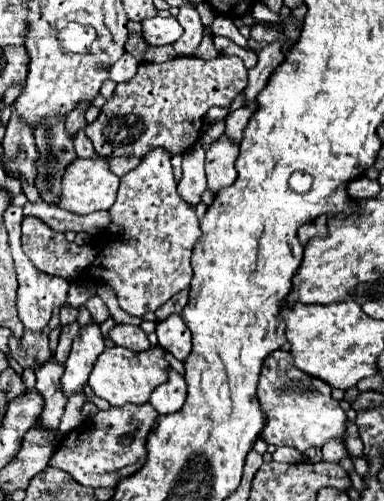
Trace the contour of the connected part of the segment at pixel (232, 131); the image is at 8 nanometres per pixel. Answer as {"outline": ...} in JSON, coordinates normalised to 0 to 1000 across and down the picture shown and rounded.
{"outline":[[[651,208],[651,212],[635,212],[635,216],[594,228],[583,267],[589,267],[589,275],[594,275],[604,287],[620,287],[620,283],[630,279],[630,263],[635,263],[635,255],[641,255],[641,248],[646,248],[646,232],[651,232],[661,220],[667,220],[667,208]]]}

